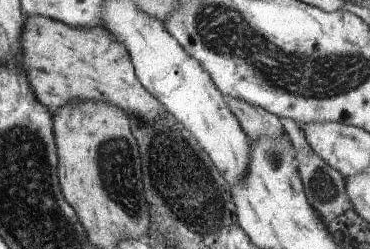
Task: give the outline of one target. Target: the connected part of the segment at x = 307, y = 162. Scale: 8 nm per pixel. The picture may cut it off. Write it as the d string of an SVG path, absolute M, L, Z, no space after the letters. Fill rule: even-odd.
M284 119L284 133L288 135L295 149L295 159L297 160L297 170L300 174L304 193L310 202L310 205L319 213L322 221L328 225L345 211L352 210L352 202L348 199L345 190L344 175L336 171L325 159L322 159L310 147L306 141L306 136L301 127L294 121Z

